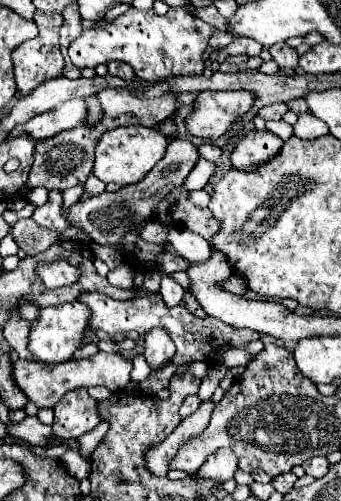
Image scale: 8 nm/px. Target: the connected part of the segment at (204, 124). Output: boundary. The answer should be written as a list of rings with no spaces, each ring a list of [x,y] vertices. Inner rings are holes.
[[[202,91],[194,100],[194,111],[186,119],[186,126],[192,135],[204,139],[218,139],[232,129],[232,125],[242,119],[254,105],[254,95],[248,91]]]

